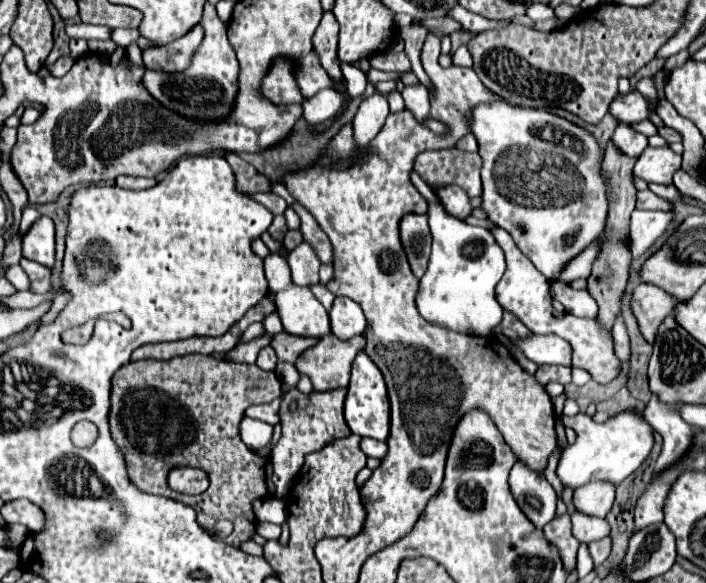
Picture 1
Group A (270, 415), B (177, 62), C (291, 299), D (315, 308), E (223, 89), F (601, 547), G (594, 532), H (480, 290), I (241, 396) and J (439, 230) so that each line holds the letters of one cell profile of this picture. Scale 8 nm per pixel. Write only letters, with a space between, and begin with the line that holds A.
A
B
C D
E
F
G
H J
I

